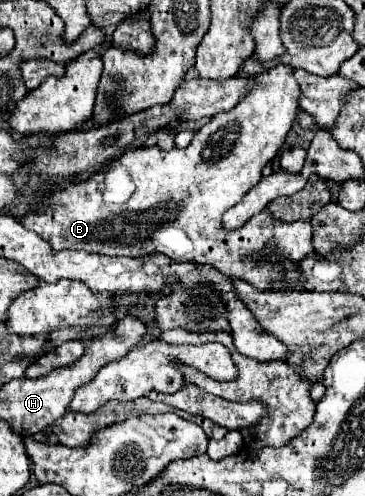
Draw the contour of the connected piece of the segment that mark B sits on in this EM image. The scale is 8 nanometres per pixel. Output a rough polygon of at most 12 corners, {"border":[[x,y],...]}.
{"border":[[290,66],[186,150],[126,150],[20,218],[54,252],[162,252],[258,290],[308,220],[222,214],[298,114]]}

